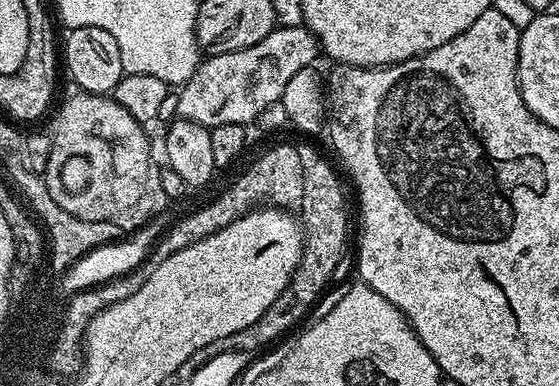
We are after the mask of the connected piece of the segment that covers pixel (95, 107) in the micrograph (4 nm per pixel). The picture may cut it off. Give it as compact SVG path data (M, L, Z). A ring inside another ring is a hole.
M75 91L72 94L72 97L60 107L59 114L55 117L55 122L52 123L51 129L49 128L49 136L51 138L49 163L45 172L41 174L43 180L47 183L49 195L53 195L57 207L65 207L65 211L69 211L69 215L73 215L82 221L112 221L113 223L117 223L117 227L121 227L125 231L139 229L151 218L164 212L169 205L164 188L161 187L160 166L158 164L155 165L155 157L151 154L151 141L147 138L146 131L143 130L146 128L144 128L140 121L133 119L133 115L129 115L129 111L125 111L125 107L121 107L121 103L117 103L114 96L102 93L85 93L82 91Z

